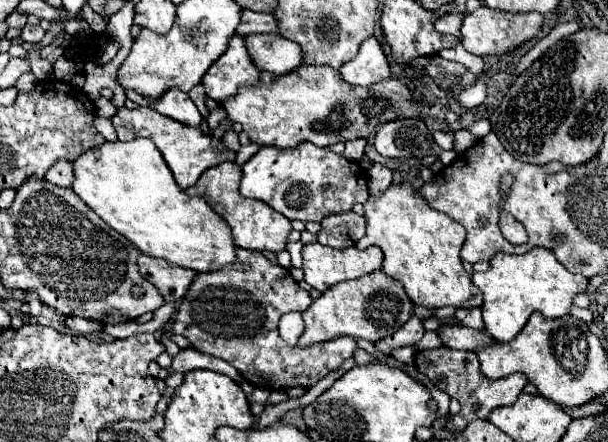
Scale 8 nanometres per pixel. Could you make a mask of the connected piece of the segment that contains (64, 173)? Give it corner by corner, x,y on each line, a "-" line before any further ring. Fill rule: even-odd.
57,161
57,163
45,173
45,179
51,181
53,185
59,185
59,187
71,187
71,183
73,183
71,163
69,163
69,161

